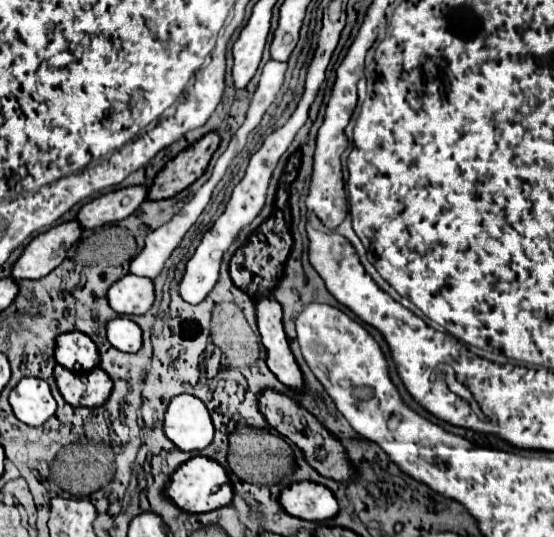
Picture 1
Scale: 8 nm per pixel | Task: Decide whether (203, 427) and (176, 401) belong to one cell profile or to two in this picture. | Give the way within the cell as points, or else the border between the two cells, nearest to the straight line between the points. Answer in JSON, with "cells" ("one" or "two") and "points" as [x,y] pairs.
{"cells":"one","points":[[187,417]]}

